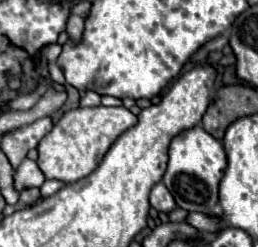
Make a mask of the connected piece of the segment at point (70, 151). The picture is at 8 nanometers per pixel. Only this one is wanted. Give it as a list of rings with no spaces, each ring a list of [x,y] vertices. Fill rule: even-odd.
[[[98,106],[98,108],[70,110],[38,142],[38,146],[36,146],[38,166],[48,180],[60,180],[64,184],[78,182],[98,168],[98,164],[102,162],[102,158],[106,156],[106,152],[114,144],[114,140],[122,132],[132,128],[136,122],[138,122],[138,118],[124,106],[120,106],[120,108]]]

